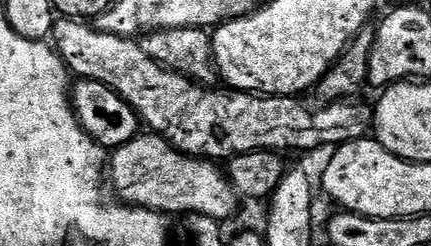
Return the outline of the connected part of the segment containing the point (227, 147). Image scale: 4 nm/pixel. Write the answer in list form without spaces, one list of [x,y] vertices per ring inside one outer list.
[[[59,18],[55,22],[55,31],[53,33],[53,47],[59,53],[63,63],[67,65],[68,73],[74,74],[79,80],[92,80],[93,82],[101,82],[105,86],[109,86],[121,98],[125,98],[125,102],[129,102],[129,106],[139,115],[140,121],[144,125],[147,124],[152,133],[156,136],[163,136],[170,144],[172,144],[178,152],[183,152],[187,156],[197,156],[205,160],[214,160],[216,162],[226,162],[232,160],[234,156],[241,154],[249,154],[250,152],[278,152],[286,153],[286,148],[292,148],[295,152],[311,152],[314,148],[327,148],[348,144],[351,140],[362,140],[372,131],[373,128],[373,108],[370,103],[366,104],[363,98],[348,98],[345,100],[333,100],[324,103],[324,108],[310,108],[307,104],[302,104],[302,99],[294,96],[265,96],[258,92],[236,92],[226,86],[207,86],[196,84],[187,76],[183,76],[180,72],[174,72],[168,68],[161,67],[157,62],[153,62],[153,58],[149,58],[149,54],[145,54],[145,50],[141,50],[139,40],[130,36],[118,36],[117,34],[107,34],[101,30],[97,30],[90,23],[84,22],[79,18]]]

